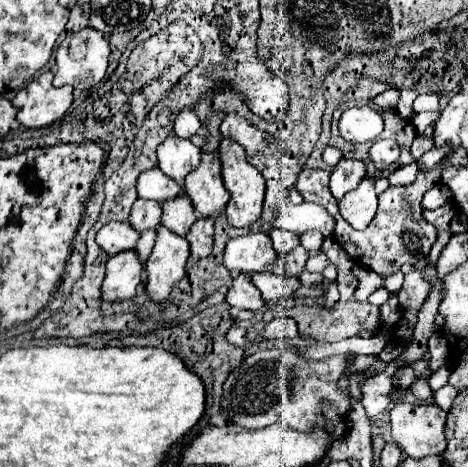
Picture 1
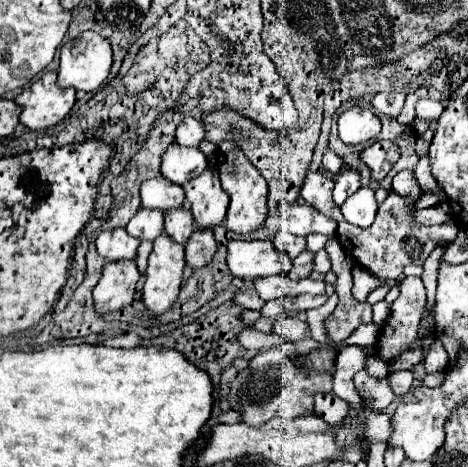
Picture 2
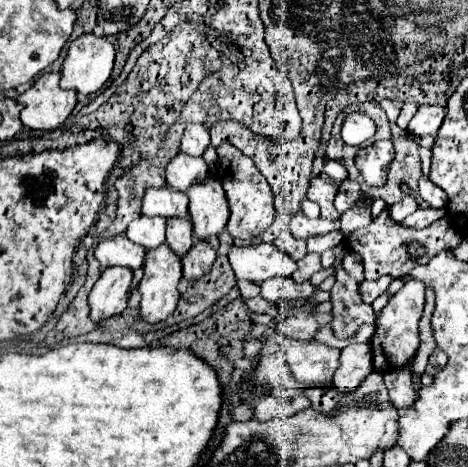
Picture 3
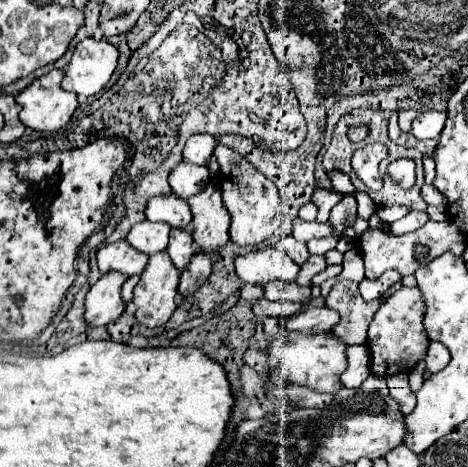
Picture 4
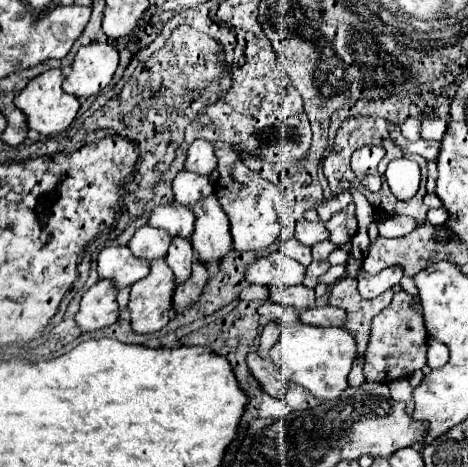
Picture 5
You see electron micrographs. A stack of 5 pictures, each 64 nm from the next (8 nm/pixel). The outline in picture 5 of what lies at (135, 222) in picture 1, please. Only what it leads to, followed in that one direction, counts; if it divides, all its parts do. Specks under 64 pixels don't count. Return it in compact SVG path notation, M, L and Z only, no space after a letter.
M146 224L134 232L128 246L134 252L134 256L154 260L166 256L170 246L170 236L162 228L152 228L150 224Z

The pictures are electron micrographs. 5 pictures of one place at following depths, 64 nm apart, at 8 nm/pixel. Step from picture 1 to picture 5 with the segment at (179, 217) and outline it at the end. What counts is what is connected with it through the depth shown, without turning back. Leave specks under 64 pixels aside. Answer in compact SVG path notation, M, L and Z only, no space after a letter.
M172 238L172 244L168 248L168 266L172 268L174 276L176 276L176 284L182 284L184 280L188 280L190 272L192 272L192 264L196 262L194 250L190 240L184 238Z

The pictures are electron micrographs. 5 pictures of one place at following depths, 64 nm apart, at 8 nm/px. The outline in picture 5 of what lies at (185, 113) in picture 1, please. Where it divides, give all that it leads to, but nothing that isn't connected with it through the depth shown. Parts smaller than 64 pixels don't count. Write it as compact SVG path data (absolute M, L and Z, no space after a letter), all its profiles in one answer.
M194 140L186 154L186 170L198 174L212 174L218 160L214 156L214 144L208 140Z

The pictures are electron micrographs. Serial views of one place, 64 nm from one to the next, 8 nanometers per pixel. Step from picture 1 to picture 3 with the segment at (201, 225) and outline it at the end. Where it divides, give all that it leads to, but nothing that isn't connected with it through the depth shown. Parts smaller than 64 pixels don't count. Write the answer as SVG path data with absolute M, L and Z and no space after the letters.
M194 240L192 248L182 256L184 264L184 278L196 280L210 272L212 262L216 260L216 250L208 240Z

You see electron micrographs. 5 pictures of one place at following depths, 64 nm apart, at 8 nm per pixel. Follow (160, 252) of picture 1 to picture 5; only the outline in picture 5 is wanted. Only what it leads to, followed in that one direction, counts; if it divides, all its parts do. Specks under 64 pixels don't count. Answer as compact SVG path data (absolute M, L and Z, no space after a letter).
M166 258L152 260L150 274L138 280L130 292L130 320L132 328L140 334L162 330L172 318L172 294L174 274L166 264Z

